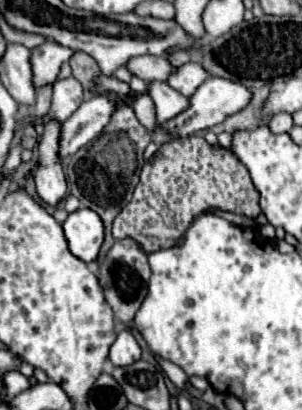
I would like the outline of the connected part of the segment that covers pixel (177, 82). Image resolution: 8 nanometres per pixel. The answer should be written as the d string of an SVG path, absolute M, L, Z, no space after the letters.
M186 62L186 66L174 68L174 74L170 74L168 84L178 90L184 96L194 94L194 90L208 78L210 74L206 74L206 70L202 70L202 66L198 66L198 62Z

